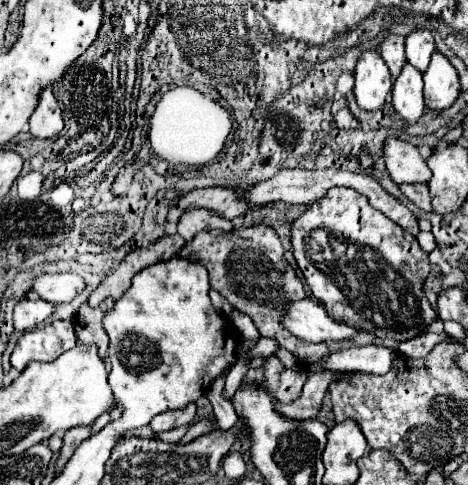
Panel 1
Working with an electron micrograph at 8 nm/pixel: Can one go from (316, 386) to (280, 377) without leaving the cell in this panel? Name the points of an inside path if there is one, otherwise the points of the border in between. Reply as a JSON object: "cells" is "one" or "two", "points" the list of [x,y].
{"cells":"two","points":[[275,401],[283,403],[292,403],[294,402],[294,400],[297,400],[301,396],[303,387],[307,382],[307,377]]}

